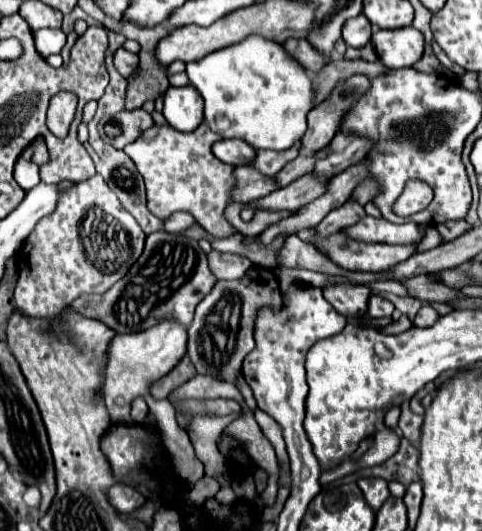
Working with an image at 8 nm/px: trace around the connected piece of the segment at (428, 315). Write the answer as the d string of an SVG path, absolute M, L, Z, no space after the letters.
M425 303L425 305L419 309L413 325L417 325L417 327L431 327L431 325L437 321L437 317L441 317L441 315L439 315L429 303Z

